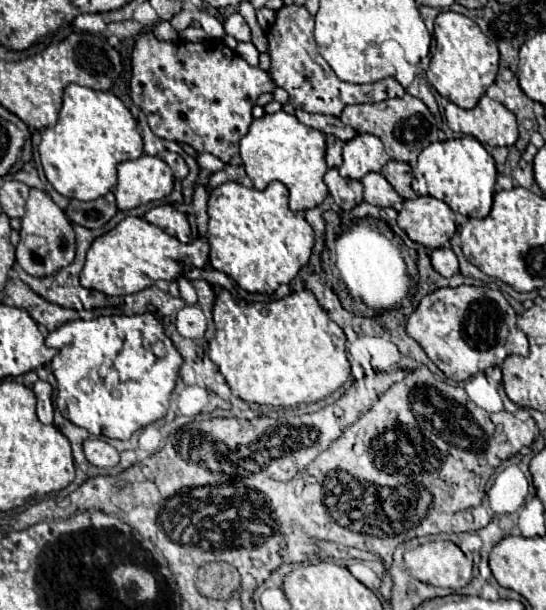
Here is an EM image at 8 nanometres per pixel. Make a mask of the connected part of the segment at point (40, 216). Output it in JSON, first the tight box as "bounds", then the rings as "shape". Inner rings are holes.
{"bounds":[17,188,75,276],"shape":[[[33,188],[31,196],[25,206],[23,226],[21,226],[21,242],[17,246],[17,264],[31,276],[53,276],[59,272],[59,268],[67,268],[75,260],[75,232],[73,224],[67,220],[67,214],[41,190]],[[27,236],[39,236],[45,238],[45,244],[35,244],[35,248],[29,248],[25,244]]]}

